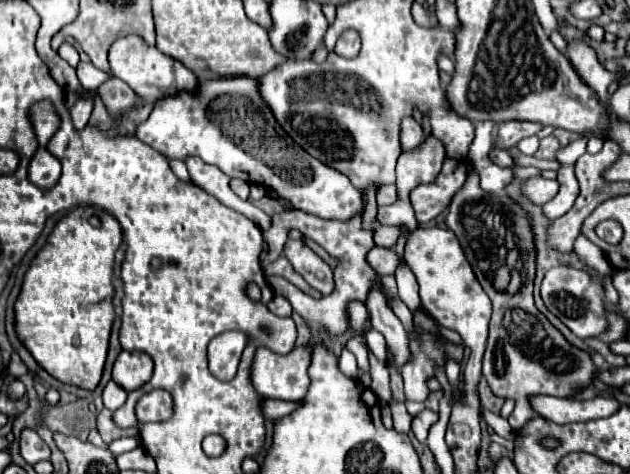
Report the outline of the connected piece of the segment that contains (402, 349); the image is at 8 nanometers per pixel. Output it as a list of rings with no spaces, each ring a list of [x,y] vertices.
[[[374,289],[374,293],[370,293],[370,297],[366,297],[366,309],[372,321],[372,327],[378,329],[384,337],[386,343],[394,355],[394,363],[388,367],[390,369],[390,379],[392,379],[392,393],[396,401],[404,401],[404,393],[402,393],[402,377],[398,375],[398,369],[410,359],[410,351],[408,351],[408,337],[404,331],[404,325],[400,323],[400,319],[394,315],[394,311],[390,309],[386,297],[382,295],[380,289]]]

